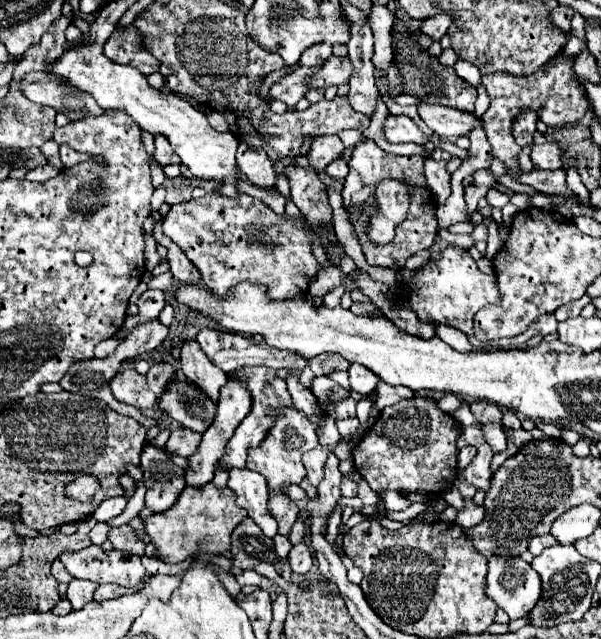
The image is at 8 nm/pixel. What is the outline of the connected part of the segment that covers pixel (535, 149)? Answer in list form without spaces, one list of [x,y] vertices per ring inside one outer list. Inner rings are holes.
[[[546,142],[540,146],[532,146],[532,162],[542,170],[556,170],[562,168],[562,146],[558,142]]]

